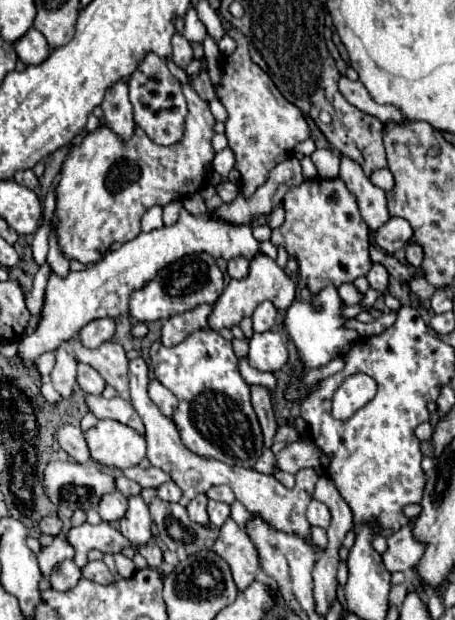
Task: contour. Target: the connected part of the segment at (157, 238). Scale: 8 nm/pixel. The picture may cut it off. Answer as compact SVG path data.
M207 209L201 215L191 215L189 211L181 211L179 221L171 227L153 229L149 233L139 233L135 239L121 245L119 251L109 251L101 261L93 263L85 271L69 273L65 279L55 275L49 277L45 289L45 303L41 309L41 319L37 329L21 337L19 341L19 357L25 367L33 367L37 357L45 351L57 349L63 341L69 341L85 327L89 321L101 317L119 317L129 311L131 293L143 289L163 267L179 261L185 255L209 253L211 257L231 261L235 257L255 259L259 255L259 243L255 241L251 227L229 223L215 217L215 209Z

